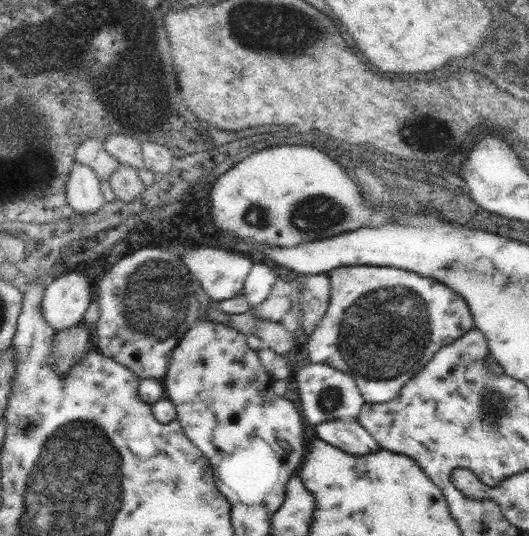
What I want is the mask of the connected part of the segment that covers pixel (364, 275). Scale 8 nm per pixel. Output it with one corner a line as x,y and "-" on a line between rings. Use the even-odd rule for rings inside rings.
341,266
329,274
329,308
323,314
317,330
307,340
309,360
327,364
355,380
361,398
369,404
389,402
397,398
399,390
413,378
433,354
473,328
473,318
465,298
437,280
421,278
409,270
397,270
389,266

